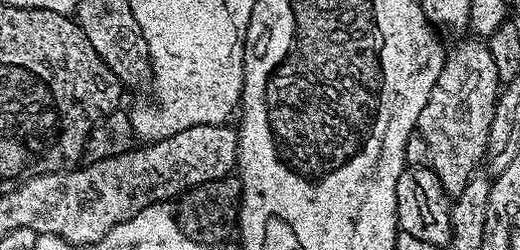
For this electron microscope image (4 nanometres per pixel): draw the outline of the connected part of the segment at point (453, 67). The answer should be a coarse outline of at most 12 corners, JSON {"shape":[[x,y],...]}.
{"shape":[[482,39],[446,53],[419,115],[429,167],[460,192],[501,81]]}

